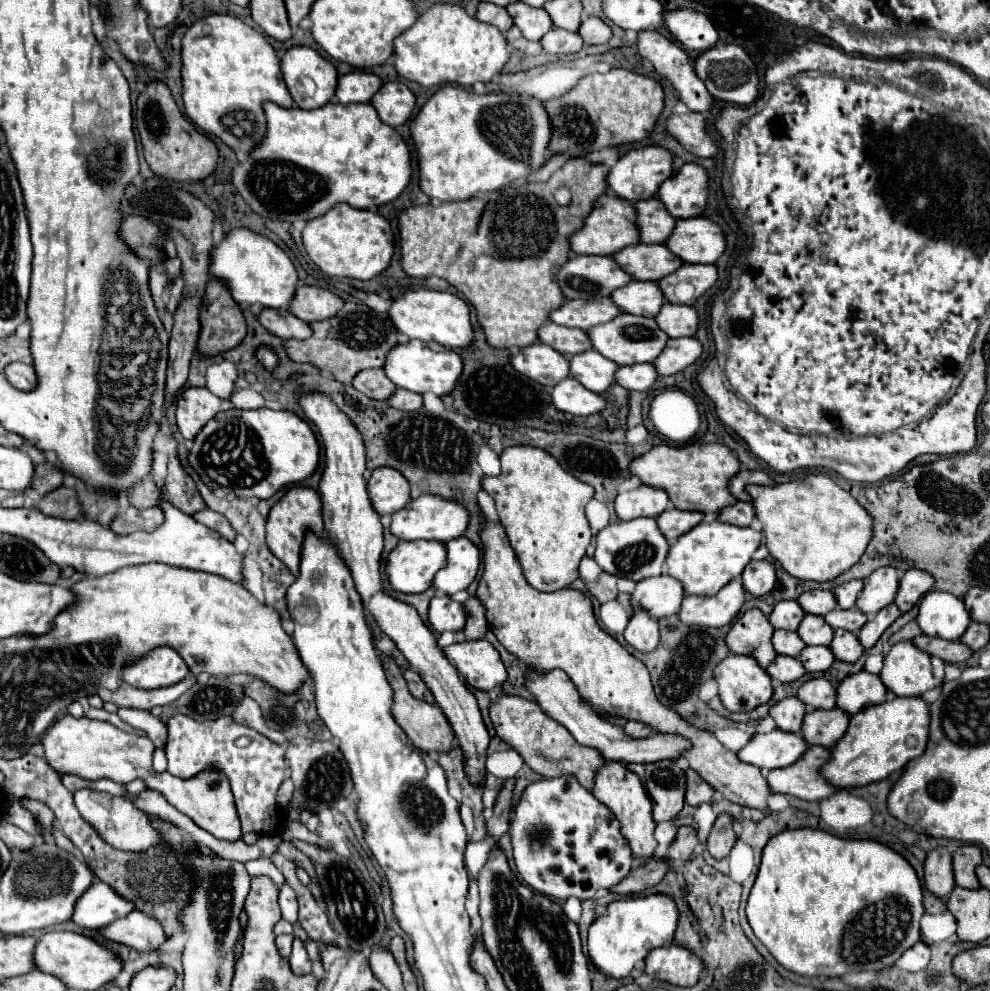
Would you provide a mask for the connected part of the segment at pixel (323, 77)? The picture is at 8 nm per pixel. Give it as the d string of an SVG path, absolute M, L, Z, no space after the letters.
M290 47L284 57L280 59L282 67L282 77L284 83L294 99L294 105L300 109L316 109L332 101L334 91L336 91L336 81L338 73L330 61L326 61L322 55L318 55L310 47Z

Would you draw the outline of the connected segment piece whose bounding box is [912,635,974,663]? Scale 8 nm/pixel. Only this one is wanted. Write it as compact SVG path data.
M918 635L912 639L912 643L916 647L920 647L922 651L940 657L946 663L962 663L968 661L972 657L972 649L968 649L964 643L960 641L944 641L940 637L928 637L928 635Z

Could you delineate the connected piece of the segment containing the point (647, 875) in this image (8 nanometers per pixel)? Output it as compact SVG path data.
M652 859L646 865L632 869L628 873L628 877L624 877L624 881L620 881L620 885L614 885L610 889L610 893L620 893L620 895L634 895L634 893L642 893L644 889L660 883L666 875L666 871L670 869L670 865L662 859Z

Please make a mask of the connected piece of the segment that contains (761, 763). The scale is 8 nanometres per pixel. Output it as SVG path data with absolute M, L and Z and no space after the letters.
M774 729L764 735L754 735L754 739L738 751L738 757L760 769L776 769L796 763L804 755L804 749L808 749L808 741L804 741L804 737Z

